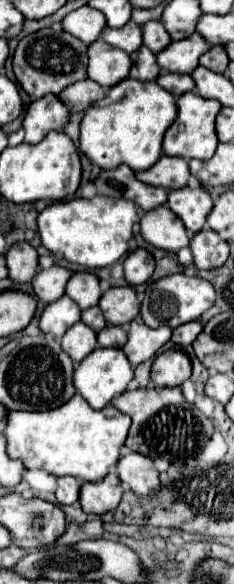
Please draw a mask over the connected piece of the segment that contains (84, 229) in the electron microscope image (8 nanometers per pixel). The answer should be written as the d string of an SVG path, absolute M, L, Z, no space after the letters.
M102 197L72 199L48 205L38 215L38 233L42 245L54 255L62 255L68 263L76 263L88 269L108 267L128 253L128 241L134 237L134 223L138 219L138 207L126 199Z

